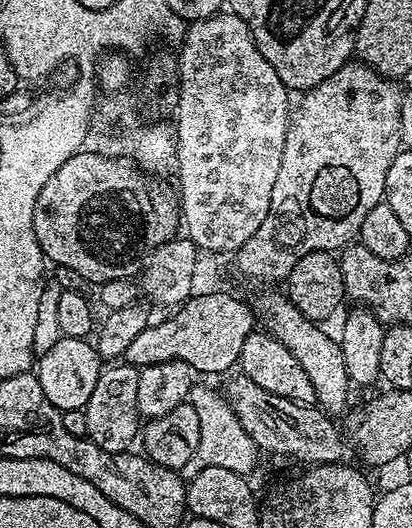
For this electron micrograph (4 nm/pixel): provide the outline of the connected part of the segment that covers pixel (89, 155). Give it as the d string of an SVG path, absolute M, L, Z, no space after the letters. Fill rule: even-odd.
M83 148L74 154L68 160L64 160L64 164L60 164L60 168L56 173L54 173L48 180L48 184L44 184L44 188L40 188L40 196L36 196L36 208L34 209L34 231L36 232L36 240L40 244L43 255L55 267L63 266L64 268L70 268L75 272L79 273L82 277L83 283L90 284L90 282L114 282L117 278L130 278L141 271L146 255L154 250L156 247L164 244L168 241L167 236L174 236L179 233L180 226L177 221L169 222L170 215L172 215L172 209L170 208L166 200L161 200L161 202L153 202L146 194L136 195L136 186L139 184L139 178L132 174L132 169L134 169L133 163L128 161L122 156L113 156L114 158L109 158L106 154L97 154L94 150L89 150L89 148Z

